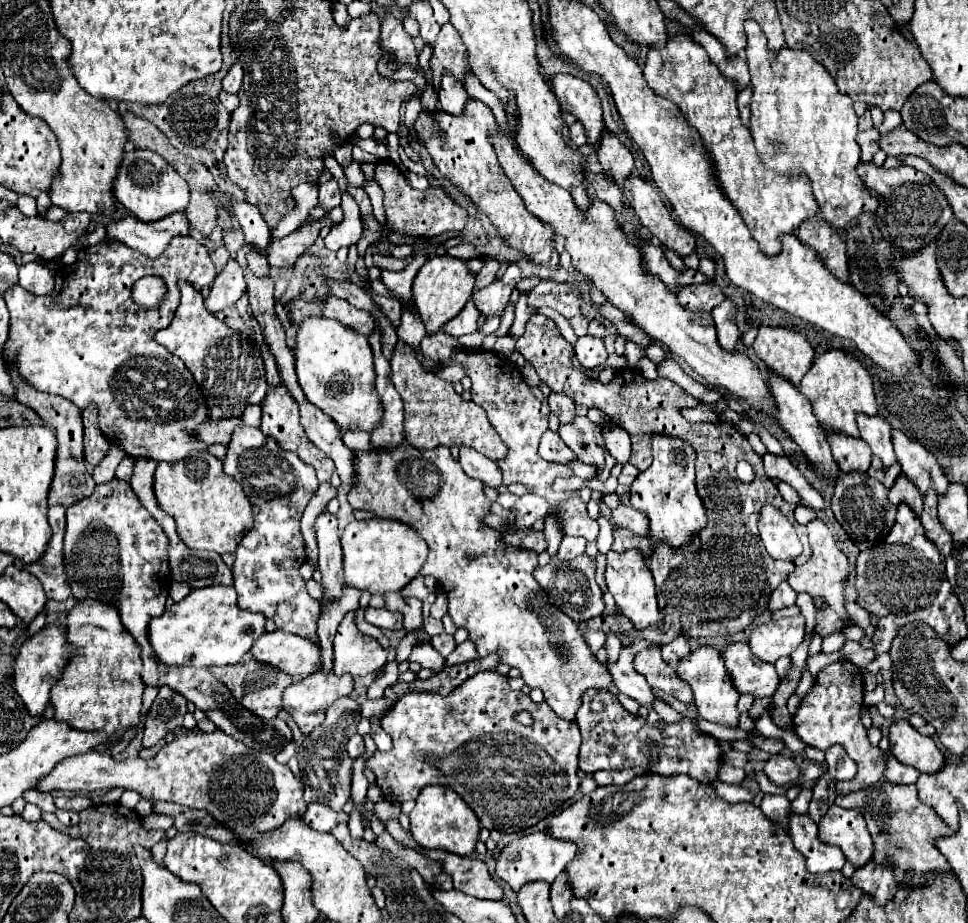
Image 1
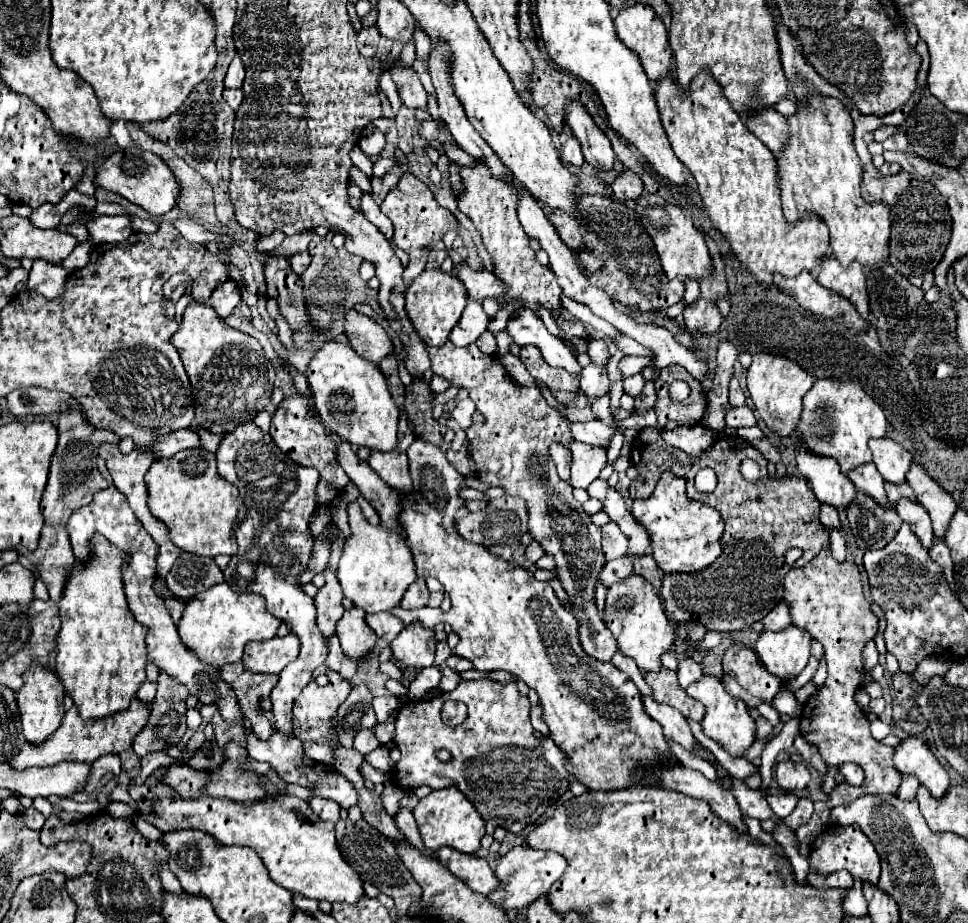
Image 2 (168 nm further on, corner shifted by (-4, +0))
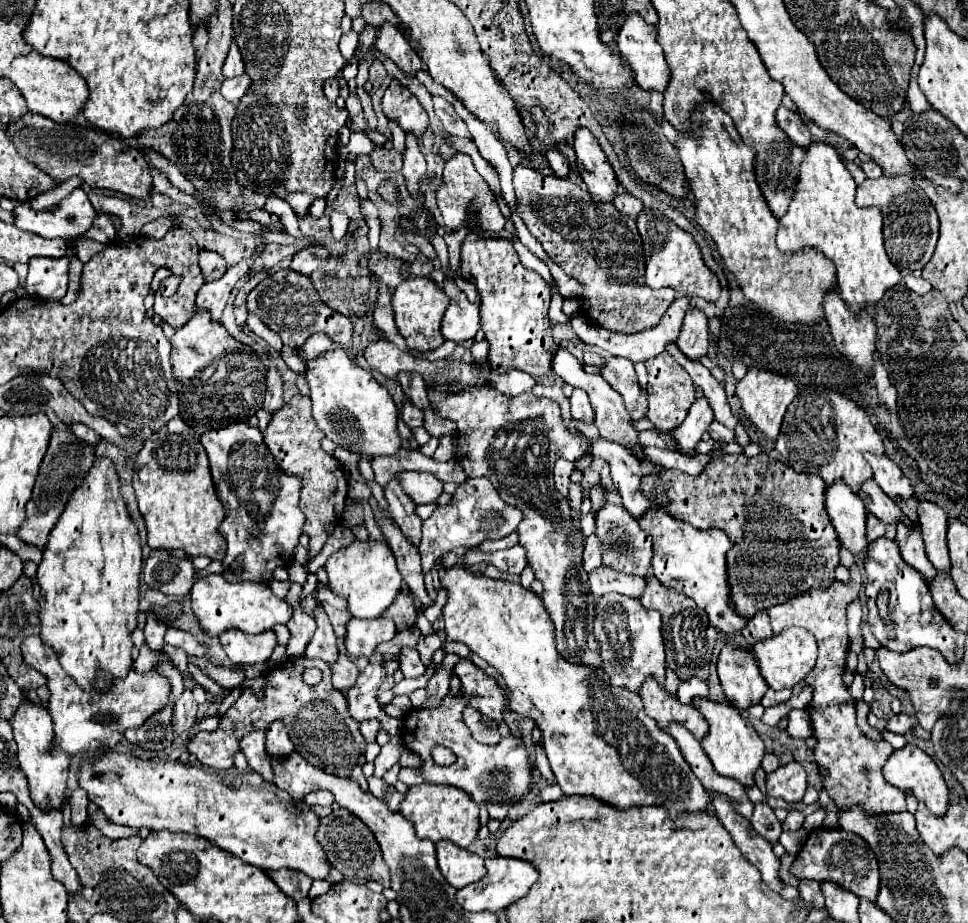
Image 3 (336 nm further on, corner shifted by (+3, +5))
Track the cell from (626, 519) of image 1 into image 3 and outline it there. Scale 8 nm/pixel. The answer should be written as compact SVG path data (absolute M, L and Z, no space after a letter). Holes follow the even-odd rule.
M593 532L591 536L587 536L585 540L585 552L583 552L583 566L587 572L595 570L597 566L601 566L603 562L603 540L597 538L597 534Z

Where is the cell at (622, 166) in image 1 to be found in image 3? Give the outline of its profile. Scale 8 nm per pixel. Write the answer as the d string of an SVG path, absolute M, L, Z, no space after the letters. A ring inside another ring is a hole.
M623 190L621 194L617 194L615 200L613 200L613 204L615 204L617 210L621 210L623 214L629 214L633 218L637 218L637 214L643 210L643 204L637 198L633 198L633 194L627 192L627 190Z

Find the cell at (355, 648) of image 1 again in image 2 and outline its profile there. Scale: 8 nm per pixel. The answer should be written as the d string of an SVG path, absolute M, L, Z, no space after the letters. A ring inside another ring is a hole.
M358 607L346 609L344 615L336 623L336 635L340 639L340 645L346 653L346 657L360 661L376 643L374 631L364 621L364 611Z

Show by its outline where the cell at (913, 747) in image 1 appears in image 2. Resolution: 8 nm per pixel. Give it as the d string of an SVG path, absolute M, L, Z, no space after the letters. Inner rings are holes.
M908 737L896 747L894 767L900 773L918 777L920 785L924 785L934 799L942 799L948 791L950 779L946 769L936 761L928 745L918 737Z

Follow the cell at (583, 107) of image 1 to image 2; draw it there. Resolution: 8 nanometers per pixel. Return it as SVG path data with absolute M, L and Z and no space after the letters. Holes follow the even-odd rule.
M570 101L566 105L566 123L572 129L572 135L580 141L582 155L588 165L596 167L598 171L610 171L614 165L614 151L608 137L598 129L594 119L582 107L582 103Z

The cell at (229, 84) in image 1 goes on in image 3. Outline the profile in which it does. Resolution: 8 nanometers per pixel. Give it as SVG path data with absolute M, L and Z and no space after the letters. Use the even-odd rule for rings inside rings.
M233 42L231 48L229 48L229 54L227 54L227 60L223 64L223 76L225 78L233 78L233 76L241 76L243 72L245 72L243 60L241 60L241 54L239 54L237 44Z

